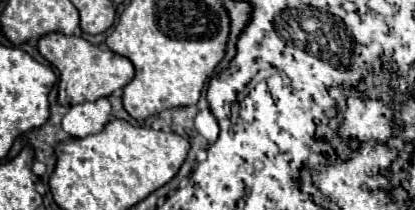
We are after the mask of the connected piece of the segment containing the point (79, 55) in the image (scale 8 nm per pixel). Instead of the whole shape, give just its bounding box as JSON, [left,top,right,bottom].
[39,34,135,106]

